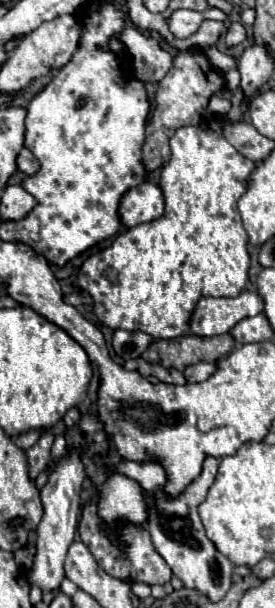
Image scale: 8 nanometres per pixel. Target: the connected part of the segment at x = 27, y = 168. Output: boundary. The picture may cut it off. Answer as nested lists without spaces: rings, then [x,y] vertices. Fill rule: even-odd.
[[[23,148],[23,150],[19,152],[19,156],[17,156],[17,166],[19,166],[19,170],[25,172],[27,176],[31,176],[31,174],[35,174],[35,172],[39,170],[37,158],[35,158],[27,148]]]

